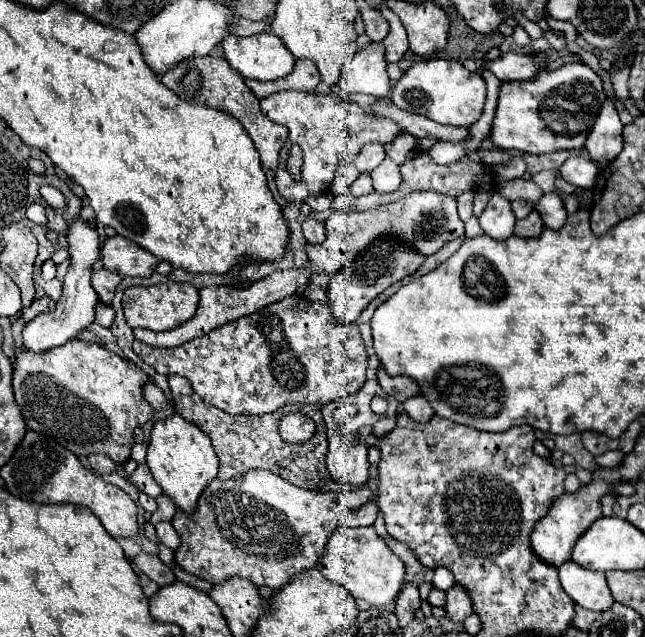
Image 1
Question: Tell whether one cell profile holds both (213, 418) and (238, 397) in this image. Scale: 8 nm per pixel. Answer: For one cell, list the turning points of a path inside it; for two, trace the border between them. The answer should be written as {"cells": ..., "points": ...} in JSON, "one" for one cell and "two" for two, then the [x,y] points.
{"cells":"two","points":[[180,375],[190,380],[193,391],[203,401],[214,405],[221,411],[226,411],[229,415],[266,415],[292,405]]}

